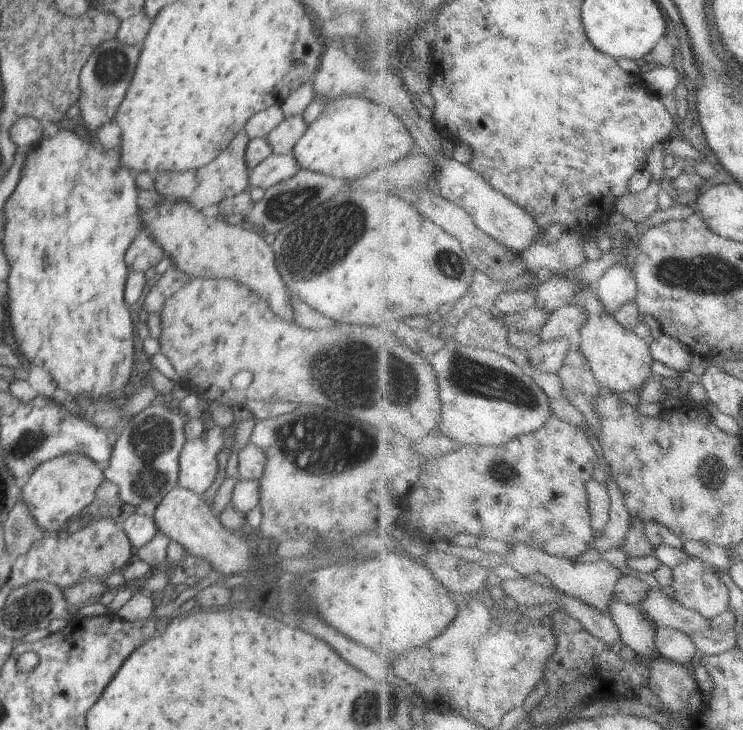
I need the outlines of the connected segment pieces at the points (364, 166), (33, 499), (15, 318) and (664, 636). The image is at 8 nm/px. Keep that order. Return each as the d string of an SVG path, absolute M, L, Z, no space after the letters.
M361 94L326 102L322 114L308 125L292 152L300 169L350 180L382 166L390 168L418 148L414 134L390 106L383 108Z
M78 452L56 456L38 466L30 480L21 487L21 496L28 504L32 518L36 520L39 533L62 533L69 519L78 517L78 514L93 502L96 489L104 478L104 470L94 460Z
M62 128L54 137L42 138L30 151L25 154L24 166L22 166L22 178L16 186L14 194L6 200L3 207L5 220L4 237L2 240L3 250L8 262L10 262L10 276L8 276L8 301L3 310L8 313L8 322L12 326L14 340L18 344L18 350L24 352L22 356L36 362L42 370L50 373L58 388L65 390L72 396L88 396L88 400L96 402L98 398L115 398L125 394L129 389L126 385L130 380L134 363L134 326L129 308L124 306L124 284L128 278L128 268L124 262L124 254L128 250L128 244L136 238L142 229L140 220L141 210L136 204L136 194L139 188L135 184L135 176L122 166L120 168L120 150L102 150L102 146L95 148L88 140L83 140L74 131Z
M671 627L658 629L656 645L659 655L682 664L682 667L693 667L693 660L698 654L696 642L684 630Z

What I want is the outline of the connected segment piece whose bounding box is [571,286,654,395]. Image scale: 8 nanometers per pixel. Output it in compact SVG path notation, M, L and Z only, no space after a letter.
M593 286L578 292L572 298L571 304L584 306L590 312L588 322L577 342L588 358L599 384L621 395L636 391L647 384L653 377L652 366L654 366L650 341L640 338L635 330L620 324L618 318L606 310L604 302L600 300Z

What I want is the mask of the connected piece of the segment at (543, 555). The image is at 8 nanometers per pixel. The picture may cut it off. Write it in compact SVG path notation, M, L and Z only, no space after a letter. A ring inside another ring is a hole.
M524 543L516 545L510 554L501 558L501 562L507 563L524 577L532 578L534 574L541 573L567 594L582 598L586 604L596 606L606 614L612 612L612 602L616 597L616 586L618 586L620 578L624 576L620 568L616 568L614 564L606 560L581 564L572 559L564 559L563 557L549 554Z

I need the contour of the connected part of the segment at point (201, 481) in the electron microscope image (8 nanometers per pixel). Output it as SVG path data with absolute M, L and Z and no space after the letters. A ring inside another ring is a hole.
M209 419L198 440L185 440L179 457L179 486L202 495L219 473L218 454L224 449L225 429Z

